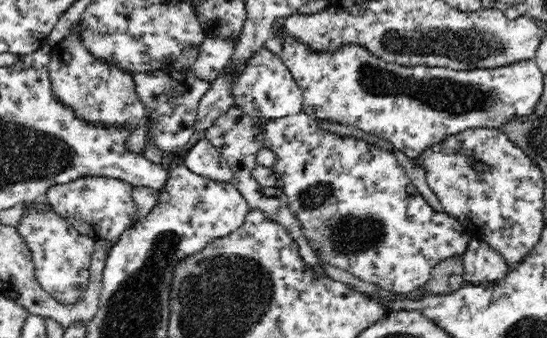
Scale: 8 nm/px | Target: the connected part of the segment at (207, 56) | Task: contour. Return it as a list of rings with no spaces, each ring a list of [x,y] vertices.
[[[211,36],[199,46],[199,54],[195,64],[193,64],[193,73],[203,80],[213,81],[219,77],[219,72],[227,68],[231,62],[231,56],[235,50],[237,38],[232,36]]]

